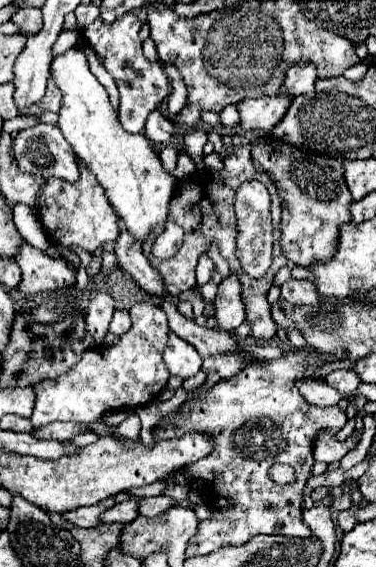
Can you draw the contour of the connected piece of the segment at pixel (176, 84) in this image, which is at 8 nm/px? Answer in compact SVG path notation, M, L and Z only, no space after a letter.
M166 65L164 71L171 79L172 93L168 97L168 119L173 121L175 116L183 109L187 99L187 88L175 66Z

